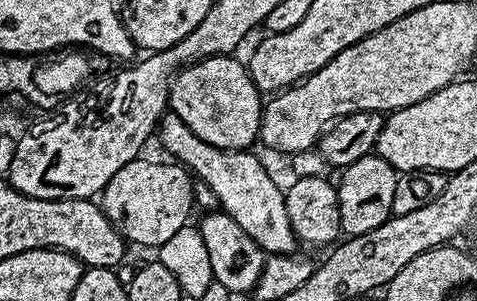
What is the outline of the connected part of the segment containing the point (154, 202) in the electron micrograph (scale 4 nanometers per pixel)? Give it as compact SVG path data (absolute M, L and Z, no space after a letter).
M138 159L127 163L111 178L104 189L99 194L99 204L102 212L115 227L124 236L126 242L135 244L145 244L148 247L159 247L175 235L190 220L189 212L195 209L193 202L193 180L188 169L180 163L169 163L173 165L160 165L157 161L145 161Z

